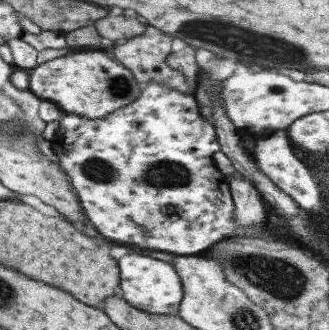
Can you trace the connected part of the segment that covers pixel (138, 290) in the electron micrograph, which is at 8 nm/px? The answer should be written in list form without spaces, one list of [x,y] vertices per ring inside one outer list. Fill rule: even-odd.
[[[127,254],[119,260],[119,268],[121,268],[121,292],[123,298],[145,312],[151,314],[175,314],[179,312],[179,304],[183,298],[183,288],[181,288],[181,280],[177,276],[177,272],[173,270],[173,266],[169,266],[167,262],[149,258],[149,256],[139,256],[139,254]]]

